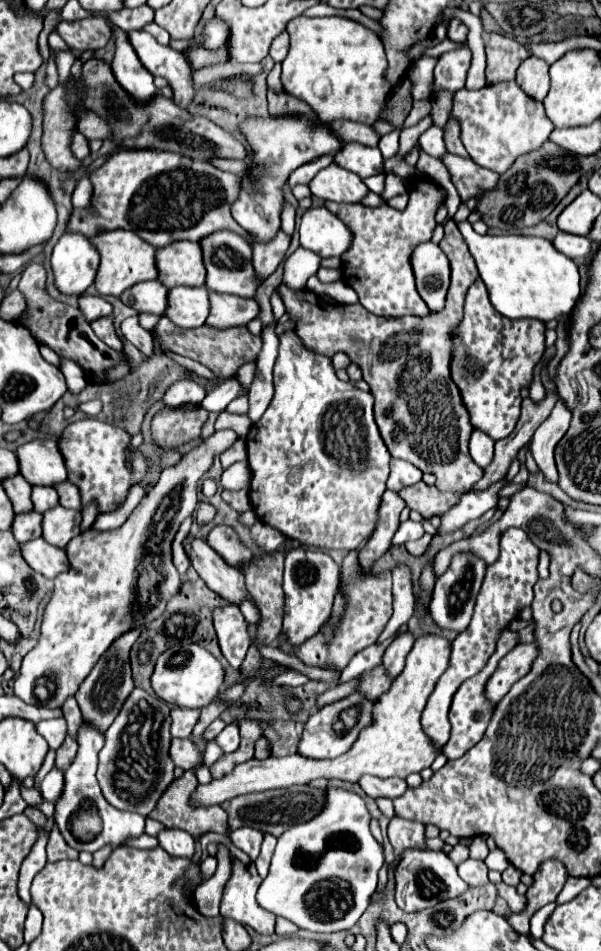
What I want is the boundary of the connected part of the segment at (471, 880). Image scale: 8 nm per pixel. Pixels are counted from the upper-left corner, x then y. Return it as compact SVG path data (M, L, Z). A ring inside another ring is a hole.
M466 860L458 866L458 874L470 884L470 886L484 886L488 884L488 868L482 860Z

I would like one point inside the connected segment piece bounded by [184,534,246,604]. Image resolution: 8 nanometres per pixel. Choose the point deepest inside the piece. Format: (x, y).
(221, 577)

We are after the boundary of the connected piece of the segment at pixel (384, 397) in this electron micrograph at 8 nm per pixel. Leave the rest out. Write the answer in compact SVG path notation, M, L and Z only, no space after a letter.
M456 222L444 224L444 238L440 242L440 248L450 260L452 268L452 282L446 294L446 306L440 312L430 312L428 316L404 316L404 318L382 318L370 314L360 304L328 304L320 298L316 298L310 290L298 290L292 292L284 284L280 286L282 300L286 304L286 310L296 320L296 332L302 338L302 342L322 354L334 356L336 352L346 352L352 362L356 362L362 372L364 380L370 384L370 392L376 400L374 404L374 418L380 428L380 434L384 442L388 444L388 450L394 458L408 460L416 464L422 472L432 472L436 476L436 488L442 492L456 492L464 494L484 476L484 468L480 468L472 456L470 456L470 436L474 432L468 410L464 408L460 390L456 384L452 384L450 374L450 362L452 362L452 330L460 326L462 320L462 306L464 306L464 294L468 286L478 278L476 264L472 260L472 254L468 252L468 246L456 226Z

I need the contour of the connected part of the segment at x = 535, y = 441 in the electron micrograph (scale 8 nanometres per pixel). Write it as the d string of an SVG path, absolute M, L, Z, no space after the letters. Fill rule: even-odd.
M560 400L554 406L552 414L540 424L540 428L534 432L534 436L530 440L530 452L532 452L540 472L544 474L544 478L550 482L558 480L558 472L556 472L556 464L554 464L554 448L562 440L562 436L568 432L570 420L572 420L572 412Z

